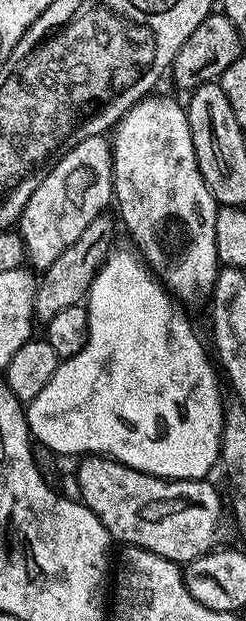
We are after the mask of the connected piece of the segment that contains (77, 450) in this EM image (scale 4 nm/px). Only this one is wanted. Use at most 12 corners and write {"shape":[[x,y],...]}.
{"shape":[[130,250],[28,432],[207,479],[223,401],[198,333]]}

